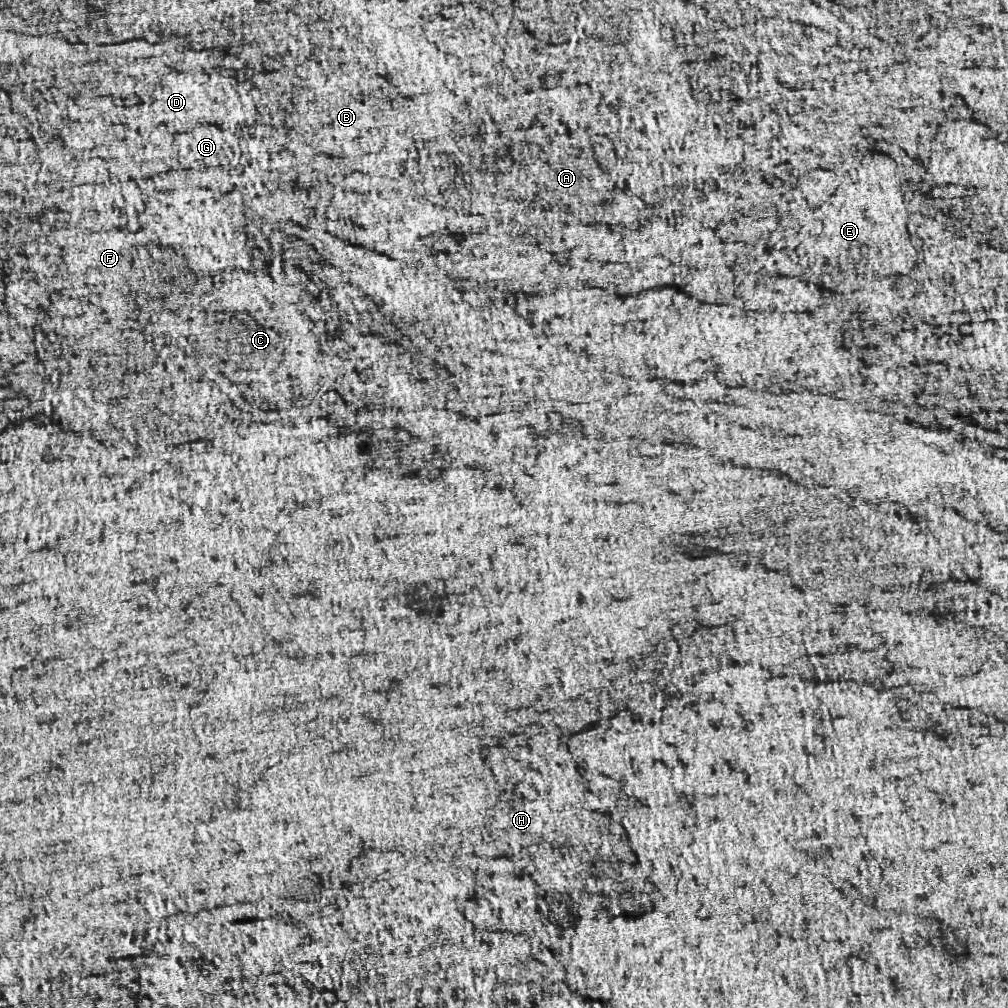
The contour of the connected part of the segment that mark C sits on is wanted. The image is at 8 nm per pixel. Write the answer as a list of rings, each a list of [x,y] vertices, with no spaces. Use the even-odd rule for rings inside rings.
[[[244,270],[218,274],[214,278],[214,290],[200,306],[194,308],[192,320],[186,326],[188,340],[194,344],[198,344],[200,340],[210,350],[210,366],[216,368],[230,382],[234,382],[244,398],[260,410],[288,410],[296,404],[298,398],[306,398],[320,390],[326,372],[320,334],[316,326],[288,300],[288,292],[280,284],[272,282],[268,276]]]

